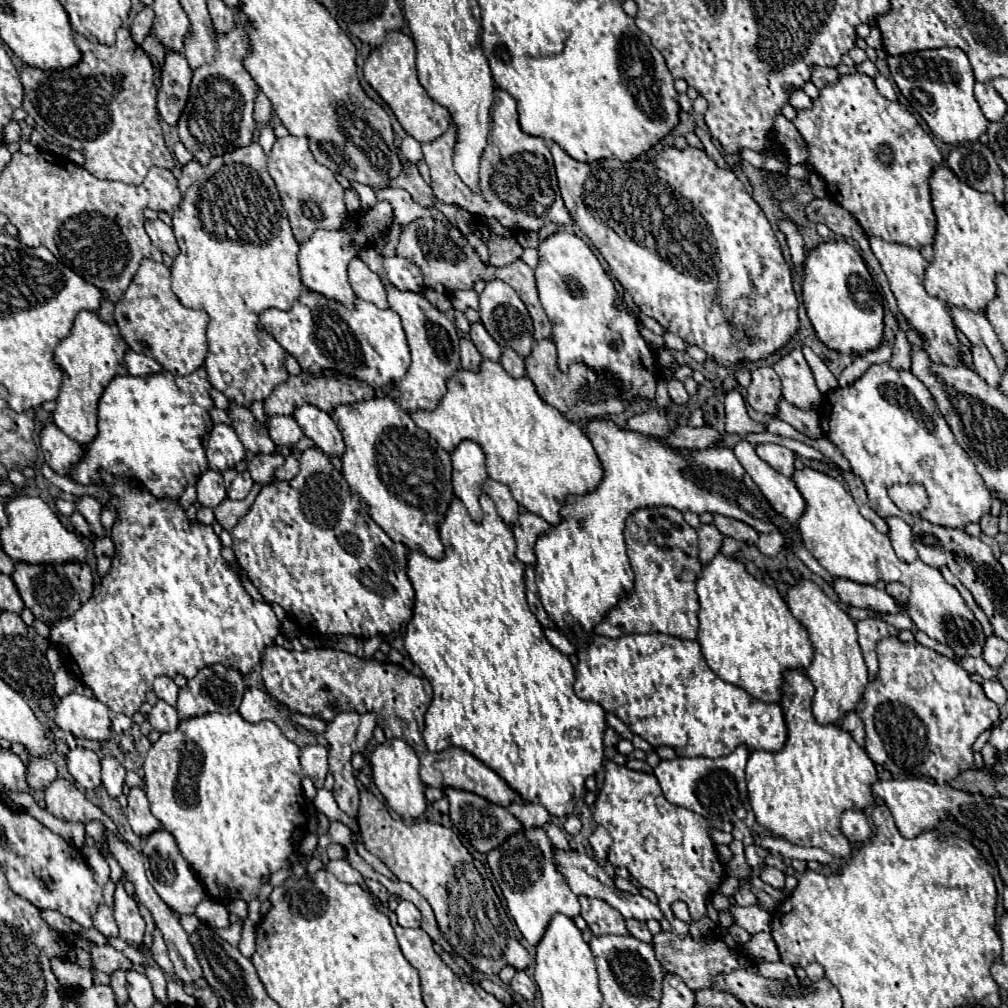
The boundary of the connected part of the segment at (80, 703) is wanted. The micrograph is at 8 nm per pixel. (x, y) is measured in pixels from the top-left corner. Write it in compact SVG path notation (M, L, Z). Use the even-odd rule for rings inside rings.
M77 692L59 700L55 724L73 736L85 736L89 740L105 740L111 734L109 708L99 700Z

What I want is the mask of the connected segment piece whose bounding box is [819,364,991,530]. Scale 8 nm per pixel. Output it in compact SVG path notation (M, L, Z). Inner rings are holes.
M889 364L871 366L859 380L845 388L835 388L823 396L821 402L821 430L825 438L829 438L849 460L853 472L863 480L871 508L881 516L901 516L909 526L915 520L925 518L939 526L965 530L967 524L979 522L983 514L991 510L991 492L983 484L979 472L975 472L975 464L959 444L955 444L955 436L951 436L951 428L943 420L933 396L925 388L921 380L917 380L907 370L893 370ZM893 484L921 484L925 486L929 504L919 514L901 512L887 496L887 488Z

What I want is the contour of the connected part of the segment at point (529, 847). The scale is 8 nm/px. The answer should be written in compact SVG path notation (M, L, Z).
M539 826L521 828L519 832L507 836L499 848L493 848L487 854L487 864L499 882L503 896L507 900L509 914L513 916L517 928L529 944L537 944L553 914L561 912L569 918L575 918L581 910L577 896L571 892L567 878L555 868L555 846L549 840L547 832Z

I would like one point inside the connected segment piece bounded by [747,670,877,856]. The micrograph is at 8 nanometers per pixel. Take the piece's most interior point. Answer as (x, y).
(800, 792)

